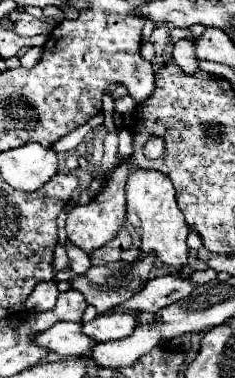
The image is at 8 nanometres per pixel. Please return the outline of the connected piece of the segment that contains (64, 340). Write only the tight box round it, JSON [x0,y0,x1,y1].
[33,322,95,358]

